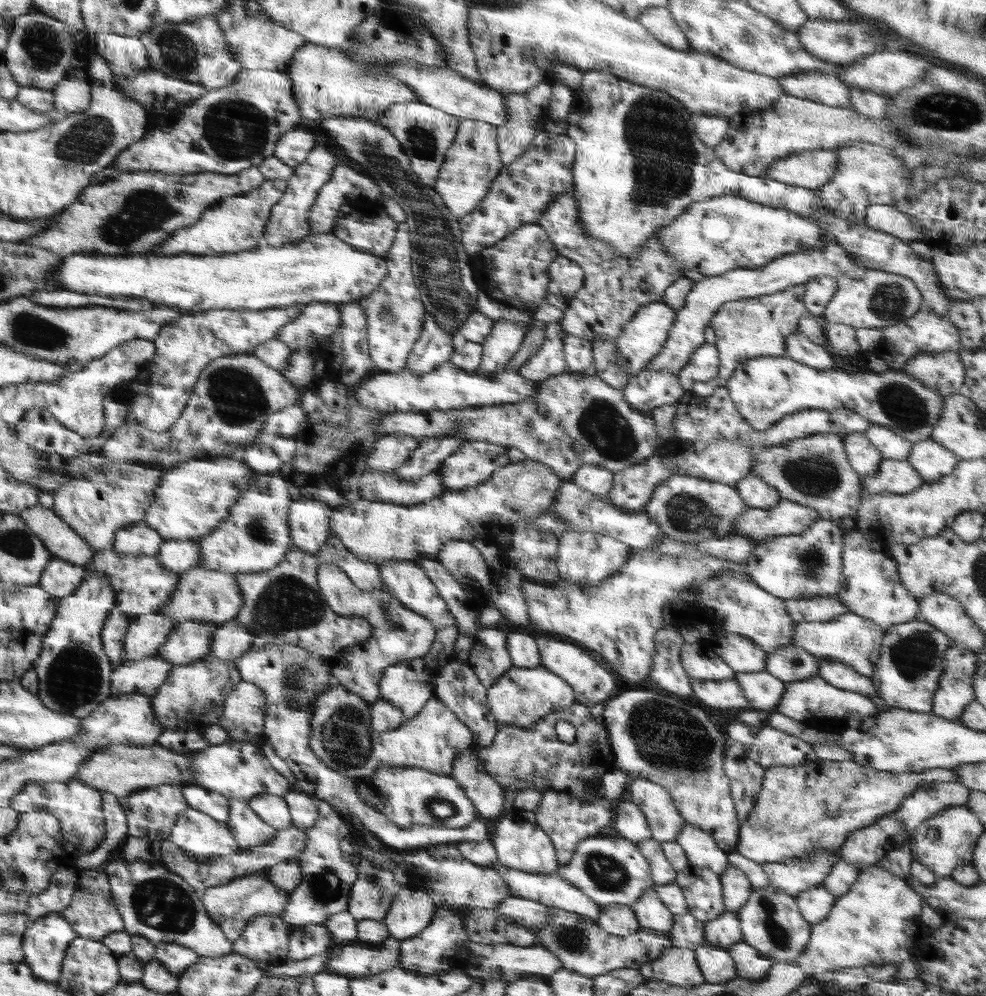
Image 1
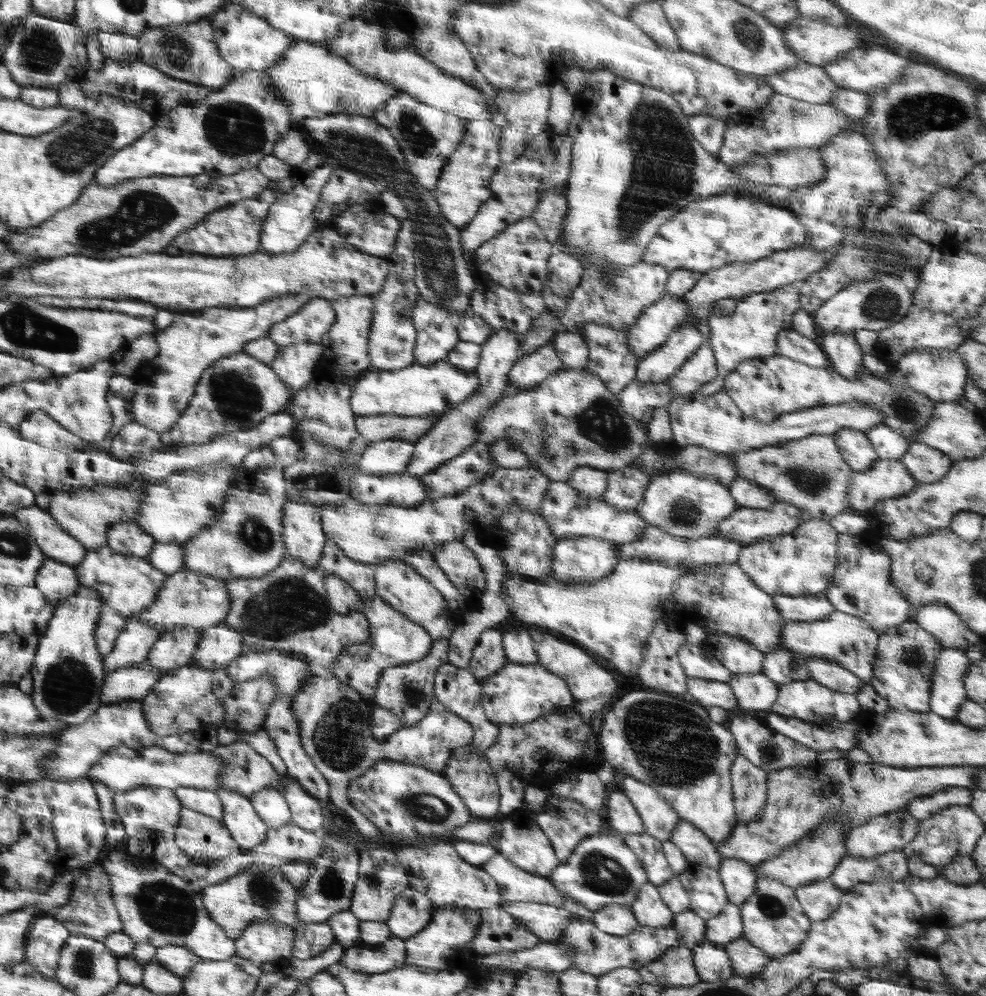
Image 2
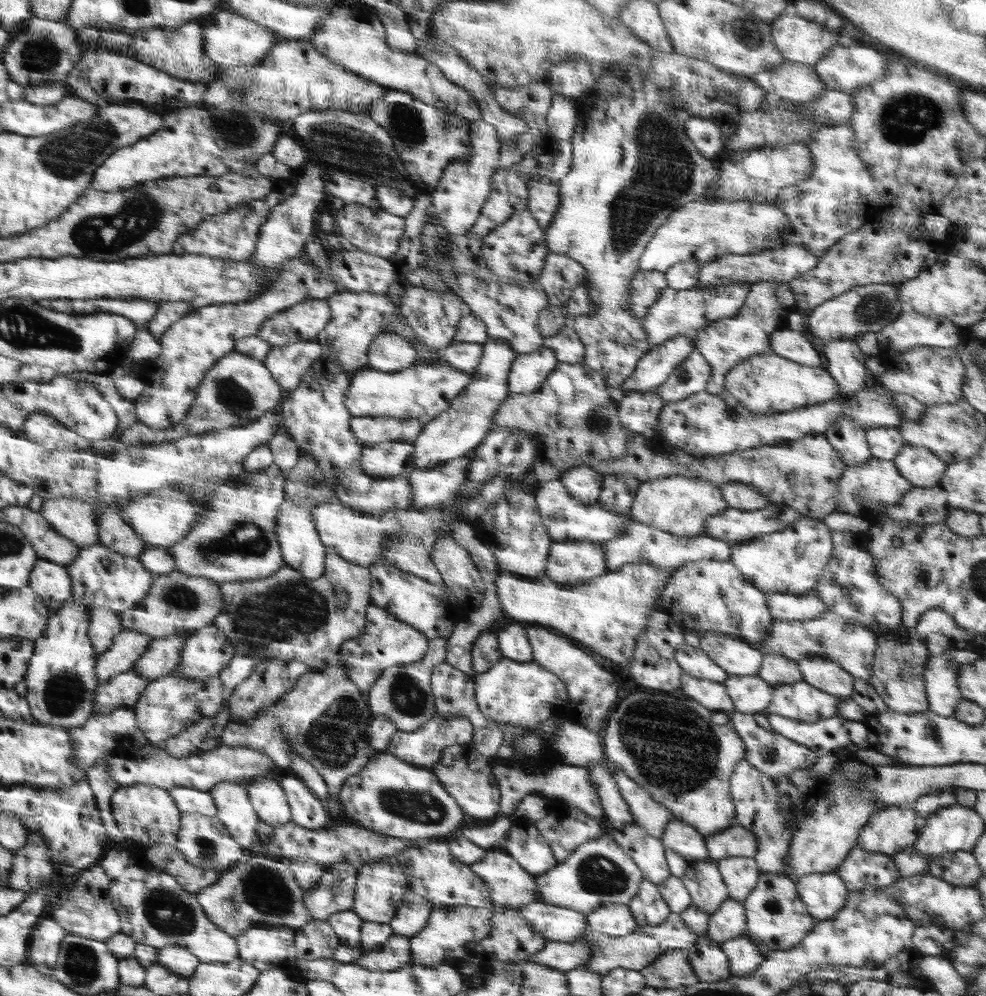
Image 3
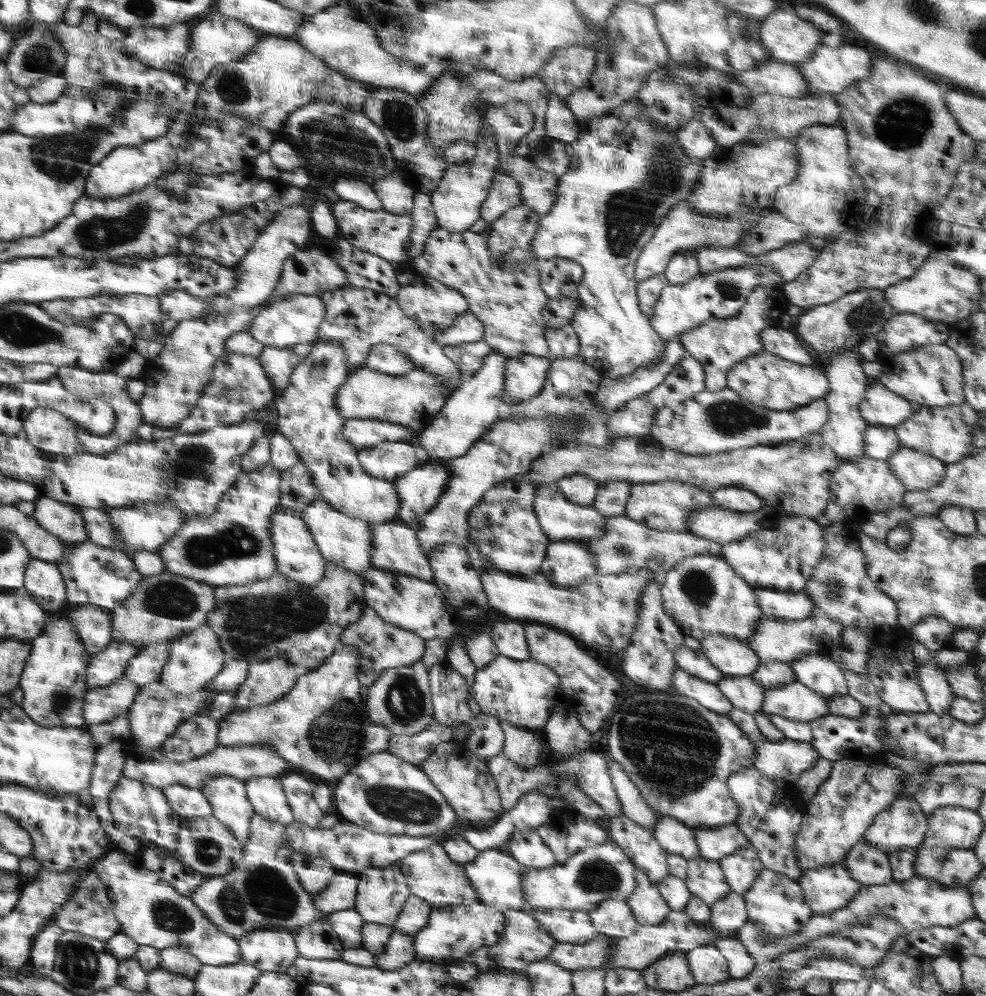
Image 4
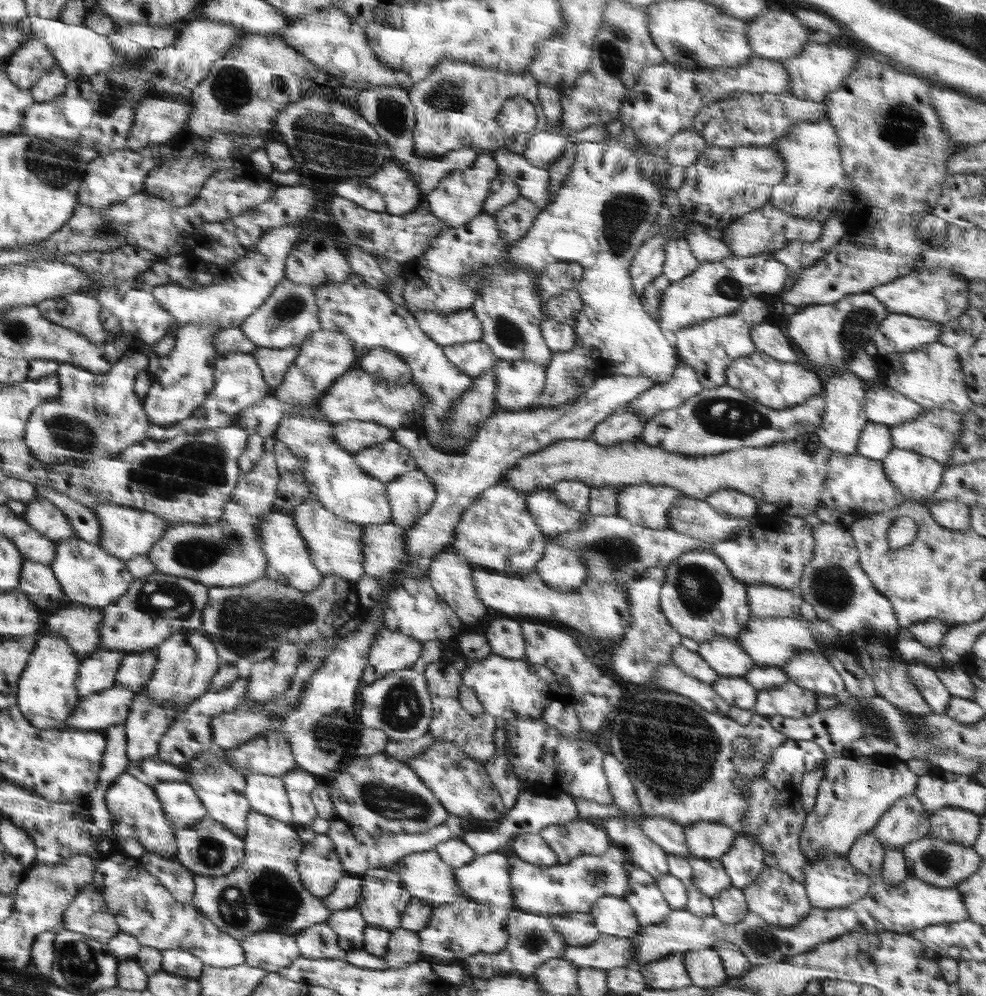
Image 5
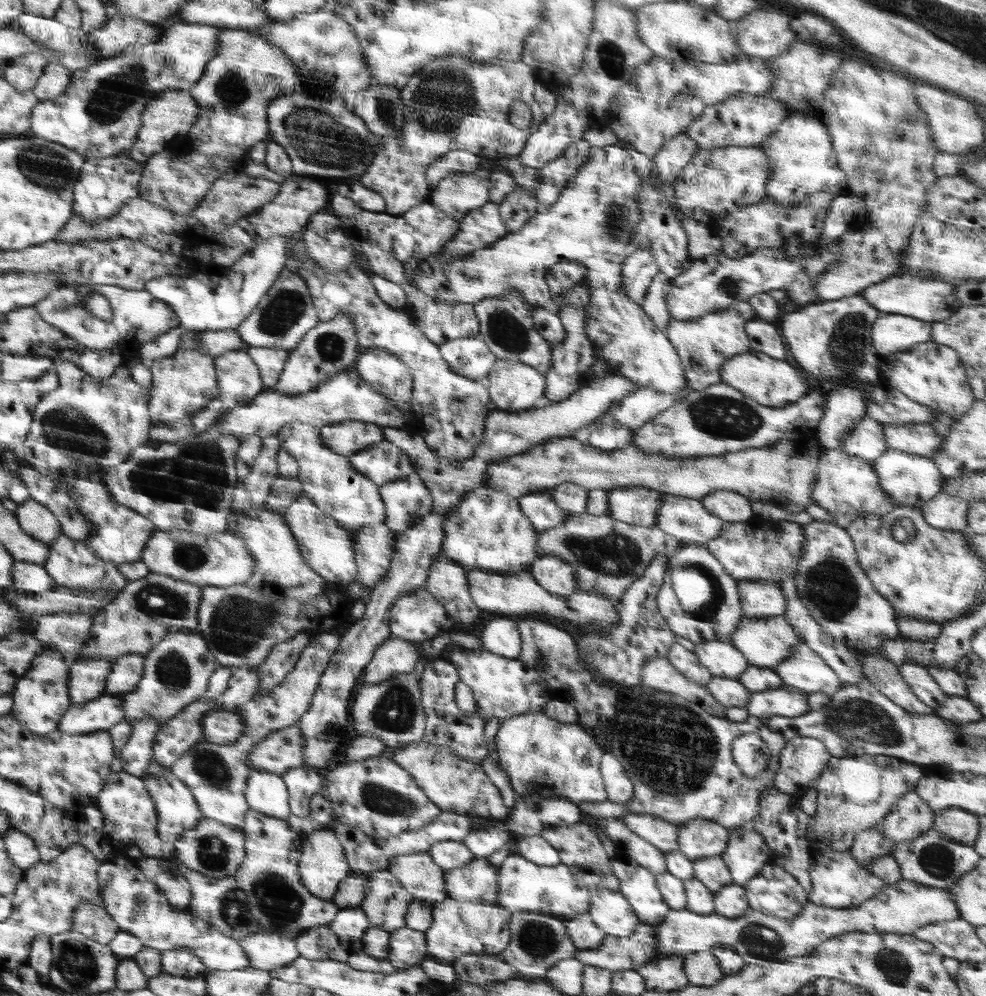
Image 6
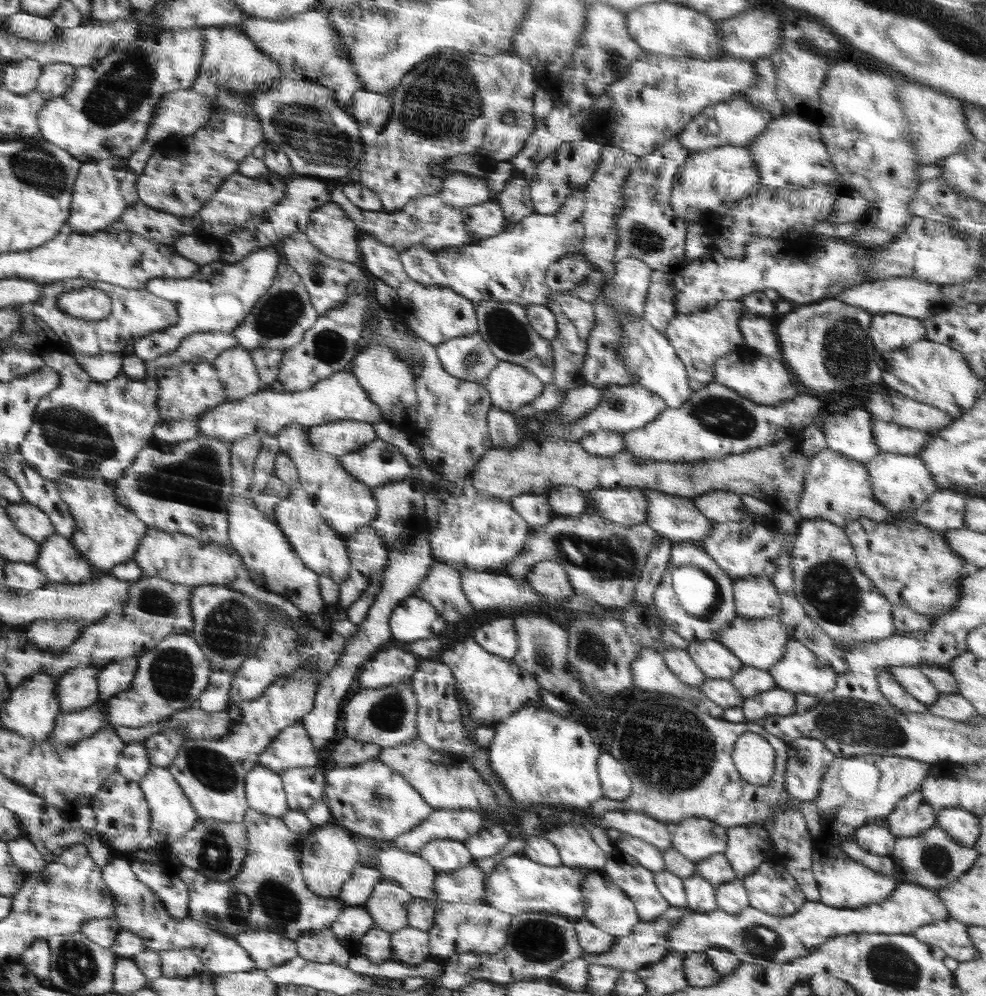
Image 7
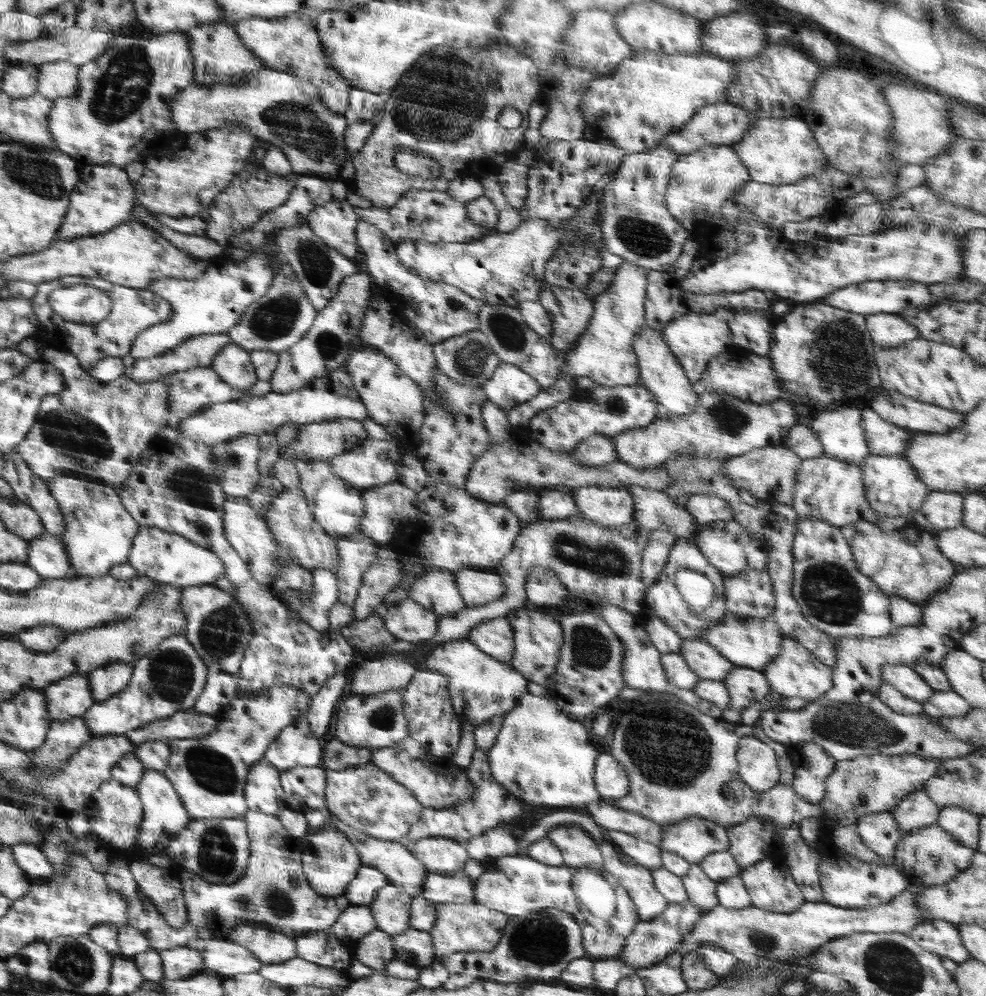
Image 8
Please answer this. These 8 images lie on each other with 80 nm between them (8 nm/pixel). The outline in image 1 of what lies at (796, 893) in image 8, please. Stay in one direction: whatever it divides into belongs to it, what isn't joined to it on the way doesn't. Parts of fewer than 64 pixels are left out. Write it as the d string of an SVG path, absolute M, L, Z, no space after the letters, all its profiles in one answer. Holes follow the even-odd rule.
M776 888L753 890L737 916L740 920L743 942L756 948L757 952L769 958L773 964L789 963L804 954L811 936L811 924L802 918L796 900L790 894Z

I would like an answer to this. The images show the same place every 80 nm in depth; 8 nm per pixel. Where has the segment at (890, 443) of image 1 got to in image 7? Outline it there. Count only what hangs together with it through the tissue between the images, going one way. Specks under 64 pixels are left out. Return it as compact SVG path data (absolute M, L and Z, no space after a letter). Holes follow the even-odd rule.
M862 408L824 418L821 431L827 448L848 459L864 463L881 454L872 437L872 416Z

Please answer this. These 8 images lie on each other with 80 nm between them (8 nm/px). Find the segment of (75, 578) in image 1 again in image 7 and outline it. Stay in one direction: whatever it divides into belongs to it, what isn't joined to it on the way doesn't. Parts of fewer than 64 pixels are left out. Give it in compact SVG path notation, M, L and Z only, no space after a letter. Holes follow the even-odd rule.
M8 562L4 567L3 585L16 591L38 591L48 584L44 573L34 563Z

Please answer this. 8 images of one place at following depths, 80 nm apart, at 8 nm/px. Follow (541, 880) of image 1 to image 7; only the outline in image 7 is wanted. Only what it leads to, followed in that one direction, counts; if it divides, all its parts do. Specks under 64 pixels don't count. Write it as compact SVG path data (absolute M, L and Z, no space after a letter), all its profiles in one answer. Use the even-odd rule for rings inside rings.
M473 863L452 873L438 872L434 880L436 901L450 903L484 903L488 876Z

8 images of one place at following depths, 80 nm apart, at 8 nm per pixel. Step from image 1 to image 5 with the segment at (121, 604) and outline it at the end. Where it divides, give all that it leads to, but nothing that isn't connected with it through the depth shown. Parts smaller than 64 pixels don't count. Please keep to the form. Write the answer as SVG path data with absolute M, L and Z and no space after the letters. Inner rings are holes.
M76 537L60 540L57 544L58 554L50 565L63 587L64 596L72 601L81 602L84 606L107 607L122 598L135 582L136 578L131 575L126 561L112 556L98 544Z

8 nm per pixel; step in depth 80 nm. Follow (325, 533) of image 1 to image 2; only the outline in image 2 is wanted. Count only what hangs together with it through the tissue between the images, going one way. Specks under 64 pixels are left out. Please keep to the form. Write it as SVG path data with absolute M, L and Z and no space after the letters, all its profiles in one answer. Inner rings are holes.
M288 502L284 506L283 526L286 556L317 566L327 539L321 523L323 505Z

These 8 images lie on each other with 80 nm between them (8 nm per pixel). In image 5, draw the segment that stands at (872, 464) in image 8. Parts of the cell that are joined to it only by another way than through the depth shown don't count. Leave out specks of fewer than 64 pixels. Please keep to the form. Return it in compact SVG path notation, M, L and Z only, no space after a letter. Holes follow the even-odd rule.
M893 448L881 461L888 480L906 501L930 498L941 485L944 464L928 456L900 448Z

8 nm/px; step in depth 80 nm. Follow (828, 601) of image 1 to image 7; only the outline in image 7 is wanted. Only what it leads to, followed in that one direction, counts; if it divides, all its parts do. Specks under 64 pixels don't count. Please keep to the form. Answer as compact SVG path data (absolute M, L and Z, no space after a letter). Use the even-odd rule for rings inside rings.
M766 575L734 579L733 597L738 616L764 619L781 611L778 591Z

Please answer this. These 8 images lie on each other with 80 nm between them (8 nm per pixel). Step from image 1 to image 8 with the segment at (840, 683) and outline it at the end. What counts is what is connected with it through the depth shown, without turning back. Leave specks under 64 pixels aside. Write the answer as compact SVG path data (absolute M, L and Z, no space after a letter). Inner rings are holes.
M784 636L780 654L771 660L762 670L770 690L781 696L799 696L809 701L820 698L829 688L832 688L832 668L822 664L812 652L804 648L797 640Z

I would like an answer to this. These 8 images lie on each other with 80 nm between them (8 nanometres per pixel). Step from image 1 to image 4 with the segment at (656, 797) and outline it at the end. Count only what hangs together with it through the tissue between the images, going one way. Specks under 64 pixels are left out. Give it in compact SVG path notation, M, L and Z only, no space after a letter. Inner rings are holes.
M610 759L607 767L615 793L620 801L621 814L652 832L656 822L663 815L649 808L636 785L624 772L623 765L617 760Z

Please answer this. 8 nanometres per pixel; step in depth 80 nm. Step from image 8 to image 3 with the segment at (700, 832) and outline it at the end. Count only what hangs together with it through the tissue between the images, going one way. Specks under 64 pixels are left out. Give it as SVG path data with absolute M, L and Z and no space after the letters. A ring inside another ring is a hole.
M738 824L704 837L706 850L713 862L731 856L753 858L757 853L757 838L747 828Z

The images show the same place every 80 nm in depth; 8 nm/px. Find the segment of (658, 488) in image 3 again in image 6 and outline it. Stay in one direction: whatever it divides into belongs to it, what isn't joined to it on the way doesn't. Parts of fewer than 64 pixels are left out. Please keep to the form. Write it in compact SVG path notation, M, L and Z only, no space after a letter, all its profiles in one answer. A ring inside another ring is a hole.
M627 487L609 489L609 515L614 520L642 527L656 527L656 519L664 493L652 488Z

